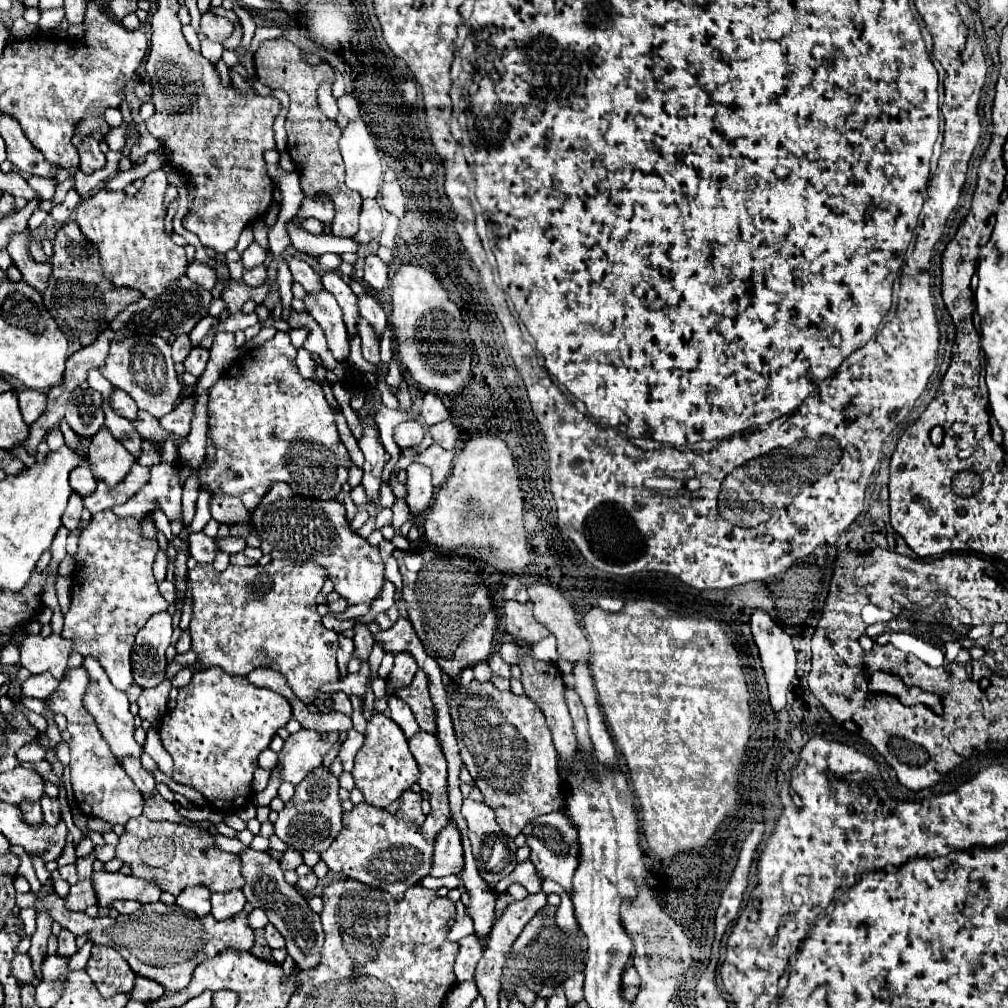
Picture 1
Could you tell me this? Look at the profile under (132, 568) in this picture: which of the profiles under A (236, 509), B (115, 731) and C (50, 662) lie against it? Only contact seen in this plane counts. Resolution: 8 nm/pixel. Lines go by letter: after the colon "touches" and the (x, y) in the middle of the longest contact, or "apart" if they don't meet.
A: apart
B: touches (105, 672)
C: touches (68, 639)

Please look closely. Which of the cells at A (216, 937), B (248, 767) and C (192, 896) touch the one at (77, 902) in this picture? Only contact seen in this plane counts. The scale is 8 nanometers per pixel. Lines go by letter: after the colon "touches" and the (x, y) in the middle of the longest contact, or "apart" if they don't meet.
A: touches (70, 908)
B: apart
C: apart

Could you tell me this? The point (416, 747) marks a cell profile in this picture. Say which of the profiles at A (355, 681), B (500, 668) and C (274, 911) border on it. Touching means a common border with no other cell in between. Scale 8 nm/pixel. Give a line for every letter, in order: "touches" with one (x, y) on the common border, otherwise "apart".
A: apart
B: apart
C: apart

